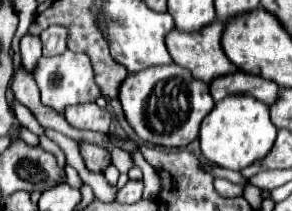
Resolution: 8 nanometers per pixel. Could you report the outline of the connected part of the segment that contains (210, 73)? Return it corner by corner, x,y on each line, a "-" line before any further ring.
215,20
209,26
205,26
199,32
181,32
181,30
171,30
165,38
169,54
173,56
173,62
187,68
193,78
203,80
203,82
213,82
215,78
221,78
223,74
231,74
237,72
237,66
233,66
233,62
229,62
229,58
225,56
223,48
221,48
221,36
223,36
223,22

